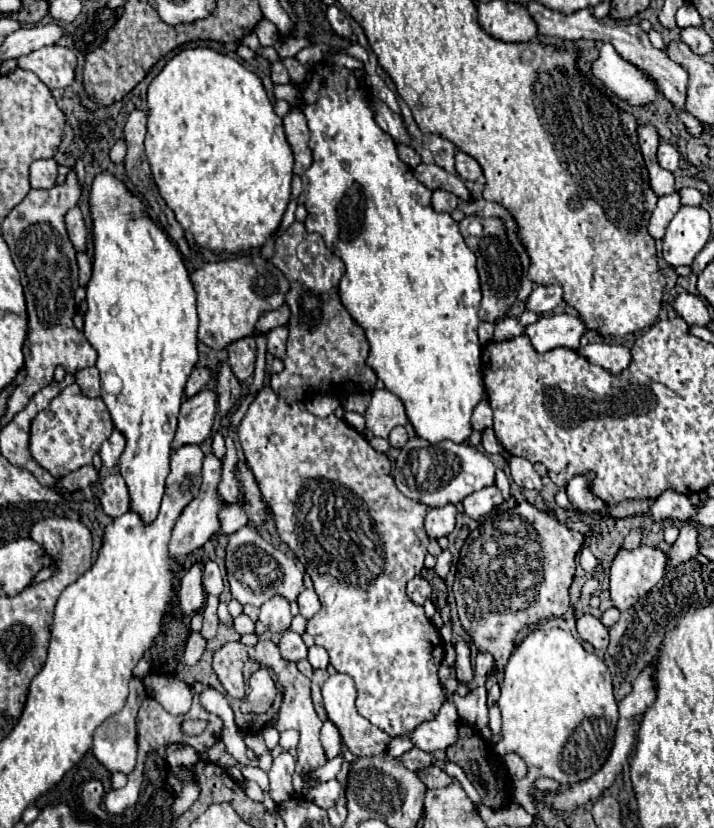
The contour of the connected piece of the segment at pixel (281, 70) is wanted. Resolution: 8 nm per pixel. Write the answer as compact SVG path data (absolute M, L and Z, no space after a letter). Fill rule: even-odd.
M270 66L270 78L272 82L278 86L278 84L288 84L288 70L284 66Z

